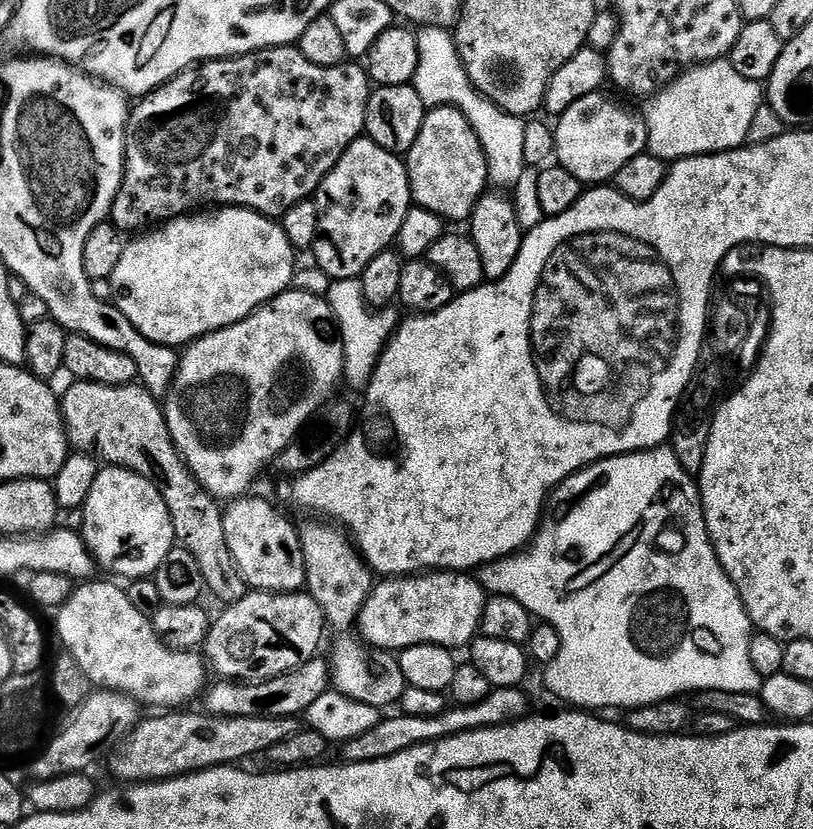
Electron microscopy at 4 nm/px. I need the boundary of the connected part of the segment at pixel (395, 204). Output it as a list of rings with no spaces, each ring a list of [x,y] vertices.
[[[367,138],[354,141],[344,151],[334,170],[320,184],[319,195],[324,196],[324,204],[322,200],[320,236],[315,242],[314,253],[321,270],[333,281],[363,277],[366,266],[397,243],[402,222],[406,222],[406,214],[414,206],[407,163],[397,153],[388,152]]]

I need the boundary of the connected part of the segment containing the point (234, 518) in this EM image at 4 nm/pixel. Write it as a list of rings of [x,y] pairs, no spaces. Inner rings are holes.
[[[256,496],[237,497],[224,511],[227,545],[234,554],[245,580],[255,591],[294,592],[299,593],[308,582],[308,567],[304,564],[304,551],[300,545],[300,534],[297,527],[268,501]]]

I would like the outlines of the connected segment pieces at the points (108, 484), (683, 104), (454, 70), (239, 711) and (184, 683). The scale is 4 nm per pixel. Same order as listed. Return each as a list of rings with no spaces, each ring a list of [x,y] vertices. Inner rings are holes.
[[[101,467],[88,495],[88,501],[84,503],[82,515],[84,515],[82,535],[88,549],[95,556],[97,565],[104,567],[105,564],[110,571],[117,572],[120,576],[128,576],[129,581],[155,577],[167,561],[167,556],[178,544],[178,533],[160,485],[155,480],[139,476],[128,468]]]
[[[731,59],[715,60],[690,68],[683,76],[647,101],[647,151],[659,160],[675,162],[688,156],[731,152],[749,143],[748,135],[756,124],[766,92],[761,81],[742,78]]]
[[[427,25],[417,31],[419,42],[419,66],[415,72],[413,87],[418,90],[419,97],[427,109],[441,107],[457,107],[470,122],[472,128],[478,134],[480,144],[483,146],[484,153],[487,154],[488,171],[494,184],[500,186],[519,185],[526,166],[526,126],[527,124],[521,117],[511,115],[494,103],[490,103],[483,95],[476,91],[470,80],[464,62],[461,60],[460,52],[457,49],[453,33],[441,25]]]
[[[320,658],[312,659],[292,672],[261,684],[219,682],[220,684],[214,685],[213,683],[203,697],[203,700],[205,699],[203,707],[213,716],[297,717],[303,715],[330,688],[330,668],[325,661],[323,664],[321,660]]]
[[[81,583],[77,587],[80,589],[73,596],[71,593],[65,599],[64,605],[55,613],[56,632],[60,635],[61,642],[68,647],[65,649],[82,666],[82,670],[90,677],[93,685],[104,690],[124,692],[128,696],[135,696],[145,705],[157,704],[160,707],[157,709],[160,710],[176,710],[181,706],[191,705],[188,703],[196,695],[199,697],[209,683],[209,669],[206,667],[205,657],[199,651],[181,650],[165,643],[156,632],[151,619],[145,612],[138,610],[138,606],[134,606],[134,602],[130,600],[123,587],[119,588],[116,584],[96,583]]]

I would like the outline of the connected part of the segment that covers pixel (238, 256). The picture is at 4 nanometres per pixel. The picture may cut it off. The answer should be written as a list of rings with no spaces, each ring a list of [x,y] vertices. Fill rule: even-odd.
[[[224,206],[213,212],[216,212],[213,216],[189,214],[167,221],[152,230],[156,232],[137,235],[140,236],[137,240],[129,239],[124,245],[122,262],[118,262],[111,279],[112,291],[118,294],[114,303],[150,342],[175,349],[187,346],[212,332],[237,324],[293,287],[298,252],[284,232],[283,223],[251,208]]]

